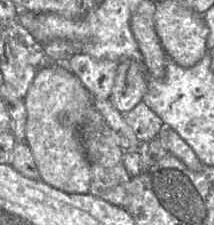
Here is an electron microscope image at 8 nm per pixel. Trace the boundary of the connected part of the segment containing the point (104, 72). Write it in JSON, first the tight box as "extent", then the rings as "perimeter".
{"extent":[65,54,119,100],"perimeter":[[[75,54],[65,64],[78,77],[93,100],[110,99],[119,61]]]}

